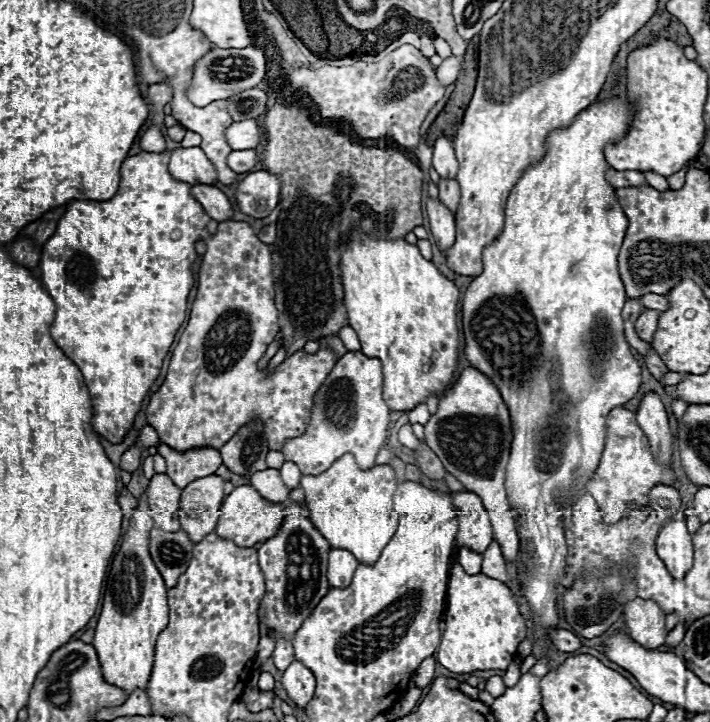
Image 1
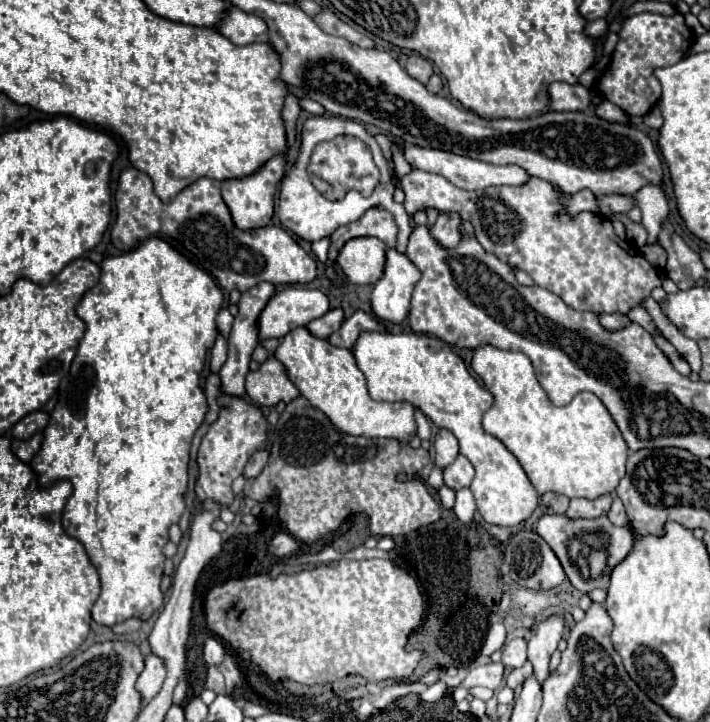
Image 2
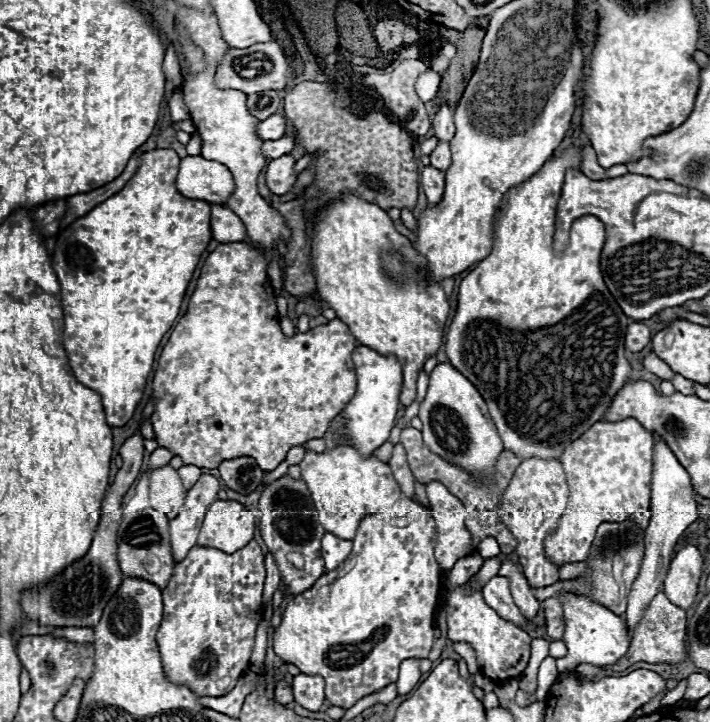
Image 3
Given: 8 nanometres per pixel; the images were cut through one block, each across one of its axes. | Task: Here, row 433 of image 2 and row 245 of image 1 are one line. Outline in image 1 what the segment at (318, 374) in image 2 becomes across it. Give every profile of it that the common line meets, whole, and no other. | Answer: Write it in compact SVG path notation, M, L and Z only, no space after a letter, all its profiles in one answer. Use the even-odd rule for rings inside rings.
M358 226L352 228L352 234L350 234L350 242L346 244L346 250L342 252L340 256L340 272L342 272L342 286L344 286L344 306L348 310L348 324L356 330L358 334L358 340L360 340L360 346L362 346L362 352L370 358L380 358L382 360L382 368L384 368L384 400L388 402L390 410L402 410L402 412L408 412L412 410L416 404L424 402L432 392L436 394L442 394L452 378L454 378L454 370L456 370L456 364L458 364L458 354L460 354L460 340L458 340L458 326L456 326L456 304L458 304L458 288L454 286L452 280L448 280L436 266L434 262L426 260L418 246L416 244L408 244L406 240L398 238L398 240L380 240L372 234L364 234Z

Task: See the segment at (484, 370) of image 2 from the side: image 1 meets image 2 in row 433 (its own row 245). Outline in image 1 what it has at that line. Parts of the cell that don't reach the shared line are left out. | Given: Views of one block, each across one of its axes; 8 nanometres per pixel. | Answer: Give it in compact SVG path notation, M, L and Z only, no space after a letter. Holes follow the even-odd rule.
M614 96L602 102L596 102L592 106L588 106L586 110L582 110L576 120L564 128L564 130L556 130L548 136L548 150L544 154L544 158L536 164L530 166L520 180L514 184L514 188L510 190L508 202L506 202L506 210L504 210L504 228L500 232L500 236L488 244L482 252L482 262L484 262L484 270L480 276L476 276L462 300L462 332L464 332L464 356L470 362L470 366L474 366L478 372L482 372L502 394L504 404L510 410L510 420L512 420L512 448L510 448L510 460L508 460L508 468L506 468L506 490L508 490L508 502L512 506L512 514L516 518L526 516L526 520L522 524L518 524L518 536L520 536L520 546L526 548L526 542L532 540L534 542L534 562L530 566L522 564L522 574L524 578L524 598L528 600L530 612L532 612L532 620L534 626L538 628L538 632L548 638L548 628L556 628L558 622L562 620L560 610L558 610L558 598L562 592L562 586L558 582L558 578L562 576L564 568L566 568L566 540L564 540L564 526L560 520L560 508L554 504L554 492L556 490L564 490L566 494L566 504L570 506L570 488L572 482L576 480L574 476L578 474L580 484L592 474L592 470L596 468L596 462L600 460L600 450L604 448L604 422L610 414L612 408L622 406L624 402L628 402L630 398L634 398L634 394L638 392L640 384L642 384L642 370L640 364L636 362L636 358L630 352L630 346L624 338L624 320L622 320L622 308L624 302L628 300L624 294L624 286L620 282L620 274L616 270L616 250L620 250L620 242L624 240L626 228L628 228L628 220L624 218L624 212L620 210L620 206L616 206L616 194L614 188L608 186L606 178L604 178L604 170L608 168L606 160L604 160L604 146L610 142L618 142L626 130L630 128L632 122L632 108L626 100Z

